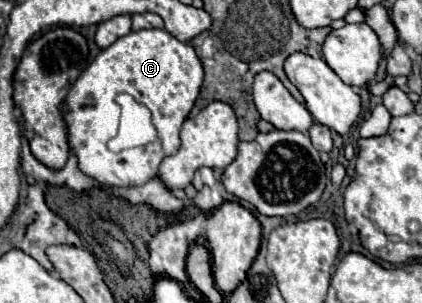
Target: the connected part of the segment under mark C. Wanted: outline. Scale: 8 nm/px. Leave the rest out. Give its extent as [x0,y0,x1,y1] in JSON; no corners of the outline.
[61,30,203,186]

